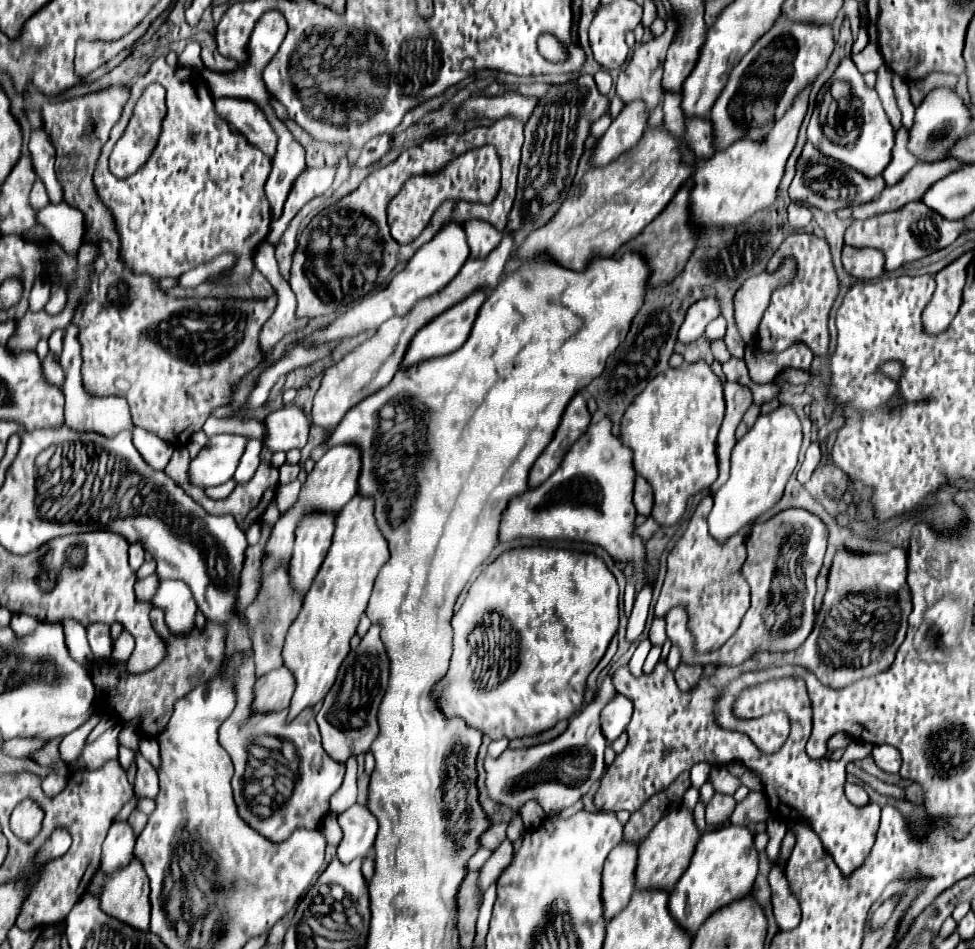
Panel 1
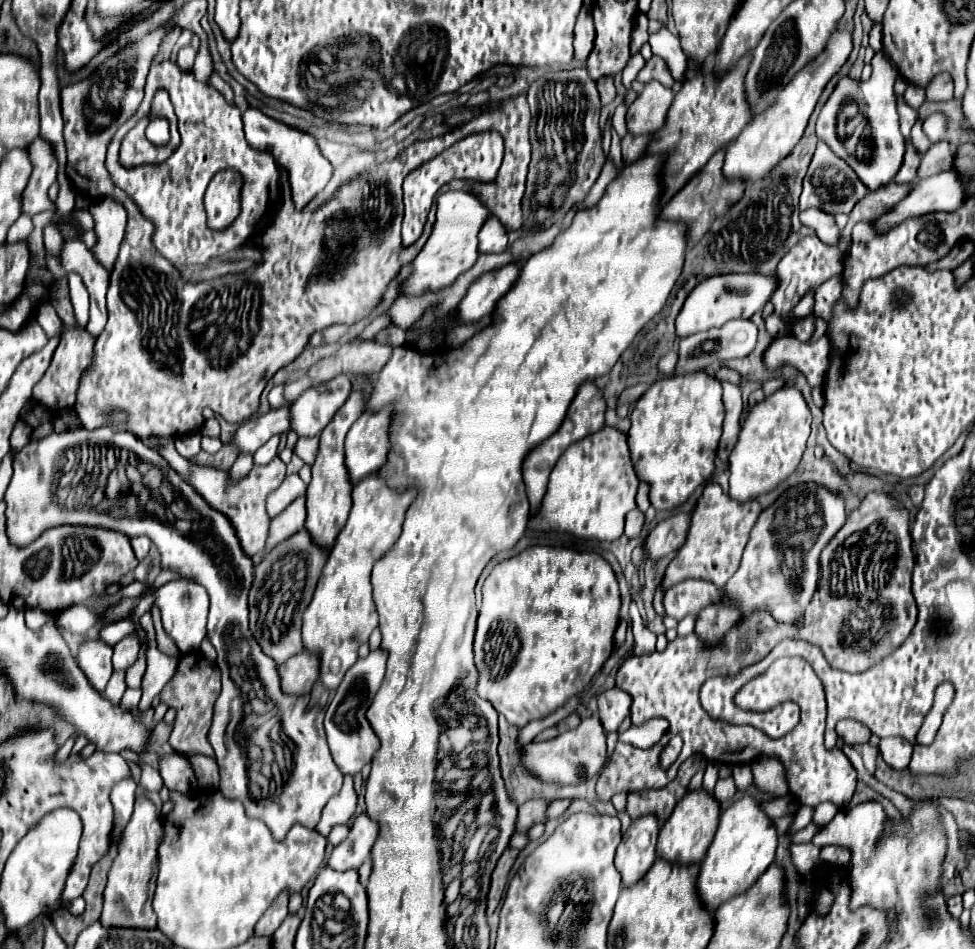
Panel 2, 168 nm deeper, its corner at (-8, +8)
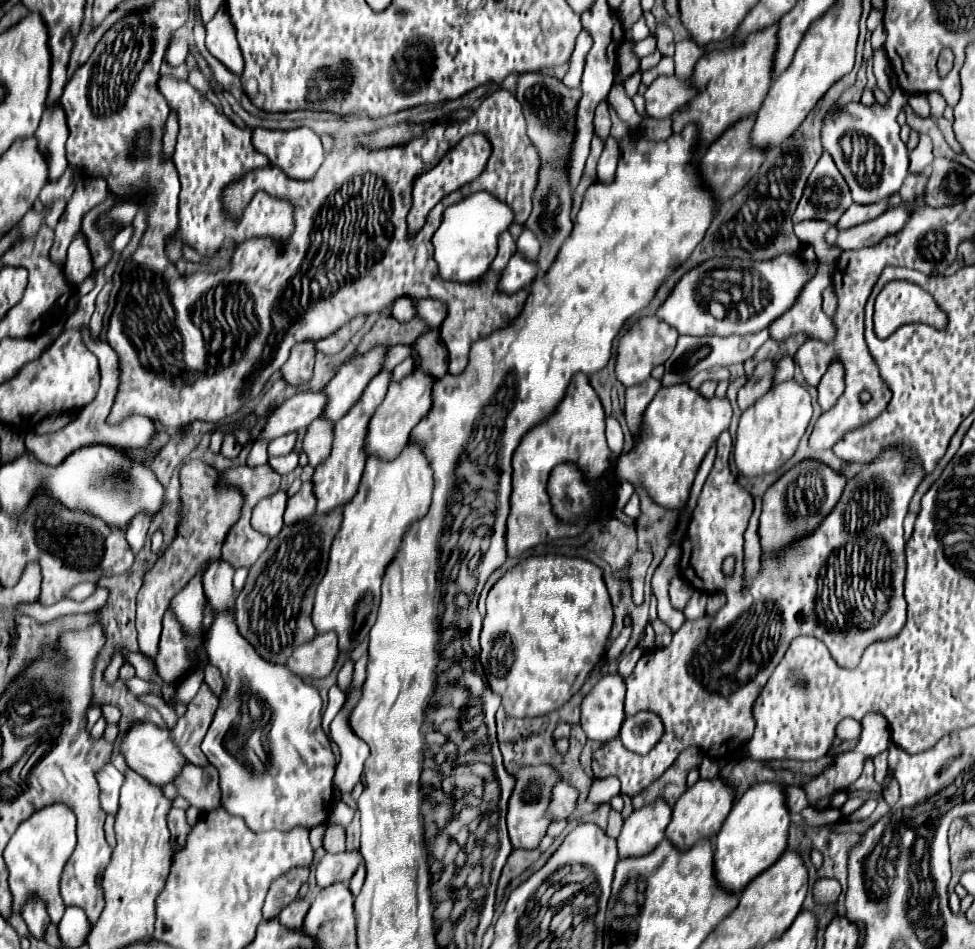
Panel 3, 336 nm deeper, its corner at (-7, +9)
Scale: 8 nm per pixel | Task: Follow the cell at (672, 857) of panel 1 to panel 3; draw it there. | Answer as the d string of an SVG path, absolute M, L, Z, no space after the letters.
M718 777L698 779L676 801L676 805L672 809L672 821L666 829L666 839L670 839L678 849L690 849L694 843L698 843L702 839L710 839L712 831L720 831L720 827L724 825L724 821L732 809L734 797L736 797L736 789L728 781L720 781Z

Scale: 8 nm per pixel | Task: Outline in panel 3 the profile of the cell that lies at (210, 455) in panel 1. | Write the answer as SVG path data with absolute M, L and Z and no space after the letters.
M322 391L296 393L294 397L280 403L278 409L268 417L268 423L260 437L276 439L280 435L308 427L314 419L318 419L324 413L326 401L328 399Z

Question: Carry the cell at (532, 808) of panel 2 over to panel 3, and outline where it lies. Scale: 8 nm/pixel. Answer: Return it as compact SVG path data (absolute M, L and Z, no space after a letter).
M560 781L554 791L552 791L552 801L550 801L550 813L554 815L554 821L568 819L576 805L578 805L578 789L574 789L570 783Z

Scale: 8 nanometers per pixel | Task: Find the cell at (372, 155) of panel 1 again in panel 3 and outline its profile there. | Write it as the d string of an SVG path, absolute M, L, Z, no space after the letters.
M300 127L300 129L292 129L292 131L268 131L268 129L254 129L254 137L252 137L254 147L264 153L270 161L270 165L280 167L290 179L298 179L298 181L308 181L316 175L318 167L324 161L324 149L320 143L320 137L308 129L308 127Z

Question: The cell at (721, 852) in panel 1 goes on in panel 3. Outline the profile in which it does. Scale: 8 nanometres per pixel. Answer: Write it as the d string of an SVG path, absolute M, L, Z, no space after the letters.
M776 781L752 785L732 807L714 847L716 879L732 893L740 893L754 877L778 861L788 845L790 811L786 805L786 785Z

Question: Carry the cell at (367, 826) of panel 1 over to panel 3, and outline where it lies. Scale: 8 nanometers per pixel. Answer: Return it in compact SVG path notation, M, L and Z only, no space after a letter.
M358 851L326 855L316 865L316 885L324 889L334 883L348 883L360 863L362 863L362 857Z

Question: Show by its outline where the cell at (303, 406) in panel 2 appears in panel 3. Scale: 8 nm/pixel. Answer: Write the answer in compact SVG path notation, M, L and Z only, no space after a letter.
M380 345L372 347L364 355L358 355L356 359L344 363L338 369L338 373L322 389L328 395L326 411L322 415L324 419L330 419L336 423L352 409L352 405L360 399L370 379L382 371L386 351L388 349Z

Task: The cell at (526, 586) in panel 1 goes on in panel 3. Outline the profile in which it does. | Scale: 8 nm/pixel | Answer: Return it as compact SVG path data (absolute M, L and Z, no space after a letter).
M540 555L512 567L488 593L486 617L480 635L480 661L486 681L502 697L510 717L538 717L560 709L586 681L590 669L602 657L612 629L612 605L602 571L576 557Z

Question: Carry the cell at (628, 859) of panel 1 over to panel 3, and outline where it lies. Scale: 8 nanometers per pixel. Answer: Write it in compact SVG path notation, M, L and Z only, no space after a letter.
M652 801L632 811L618 837L620 857L640 857L656 849L670 823L670 811L672 809L664 805L664 801Z

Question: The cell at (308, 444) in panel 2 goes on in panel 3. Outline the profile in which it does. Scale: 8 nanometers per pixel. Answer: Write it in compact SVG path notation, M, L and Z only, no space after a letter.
M316 419L304 437L304 453L310 459L310 467L316 469L320 465L330 449L332 449L332 437L334 437L334 423L328 419Z

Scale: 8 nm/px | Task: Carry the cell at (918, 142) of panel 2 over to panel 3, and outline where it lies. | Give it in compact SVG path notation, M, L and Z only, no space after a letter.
M920 135L918 147L910 153L910 173L924 173L932 163L932 141L928 135Z

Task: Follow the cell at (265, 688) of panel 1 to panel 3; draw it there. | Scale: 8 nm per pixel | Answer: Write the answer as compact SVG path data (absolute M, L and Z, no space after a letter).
M336 633L316 635L312 641L294 649L288 659L288 669L302 679L322 679L334 669L338 653Z

